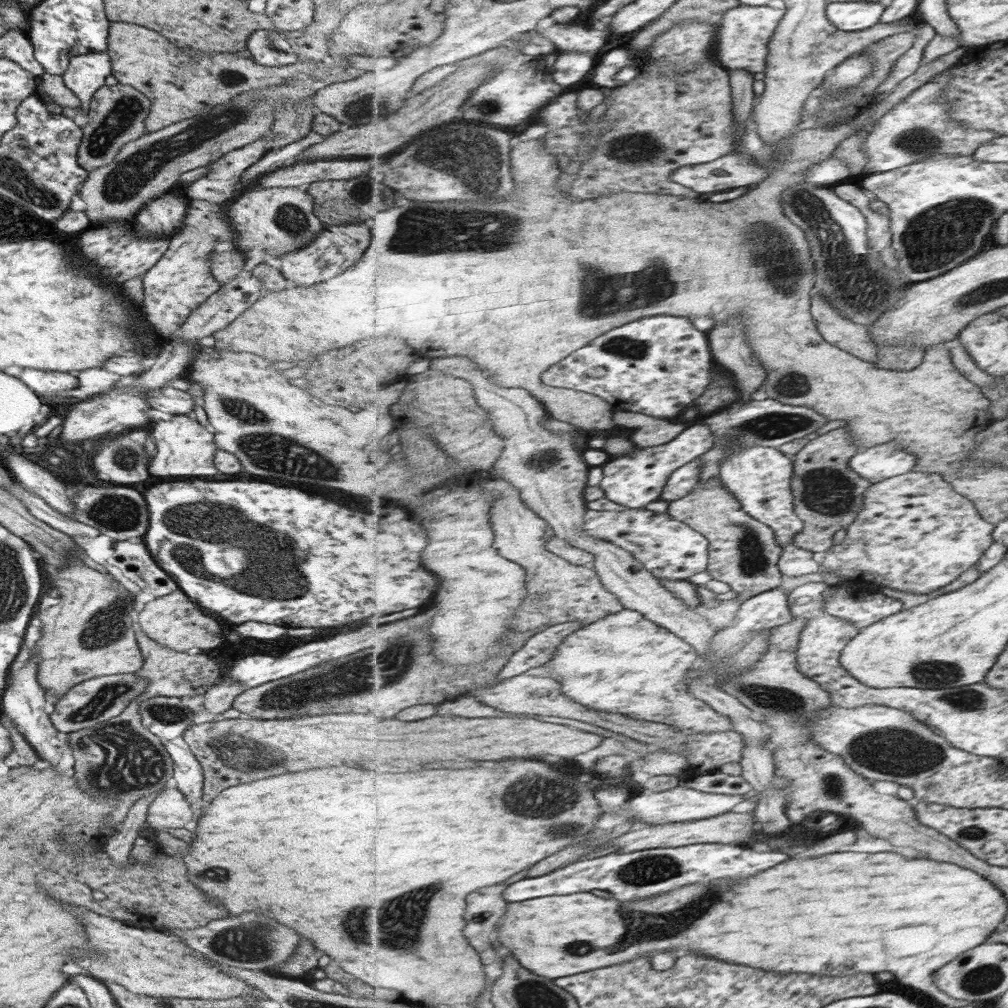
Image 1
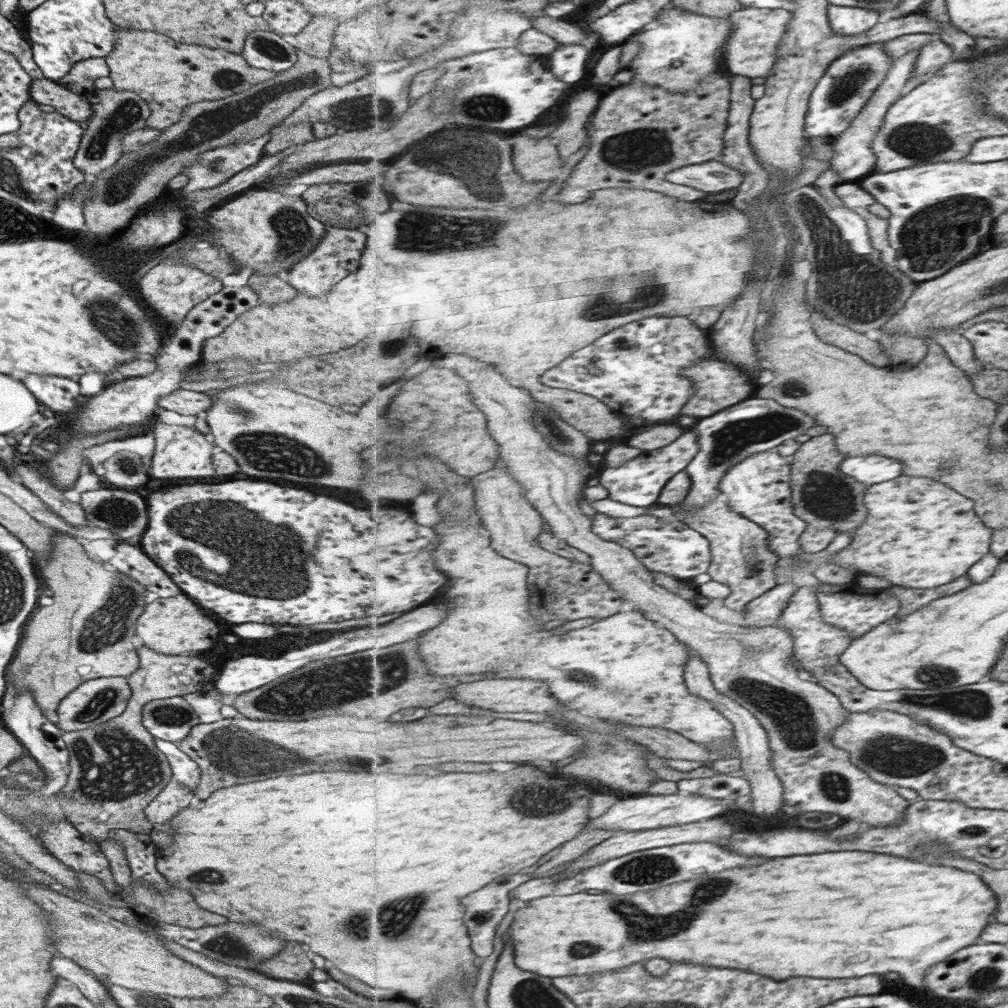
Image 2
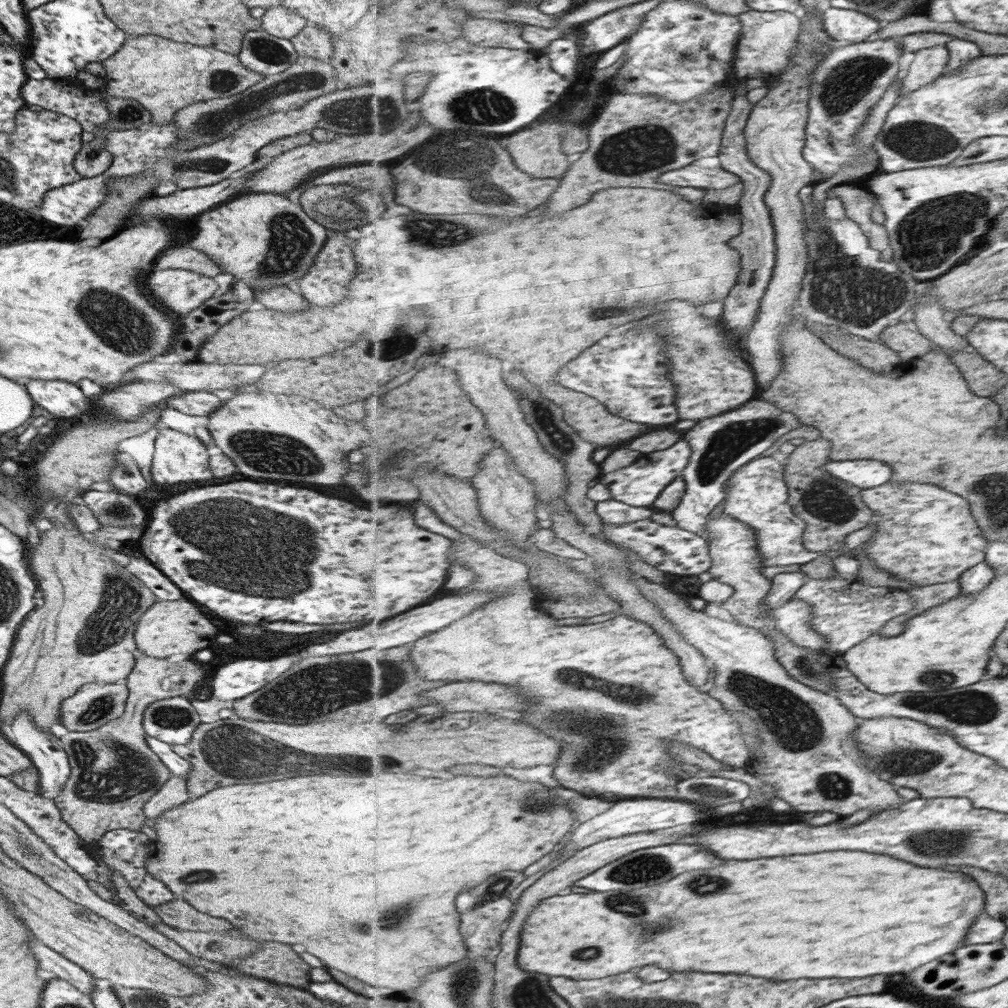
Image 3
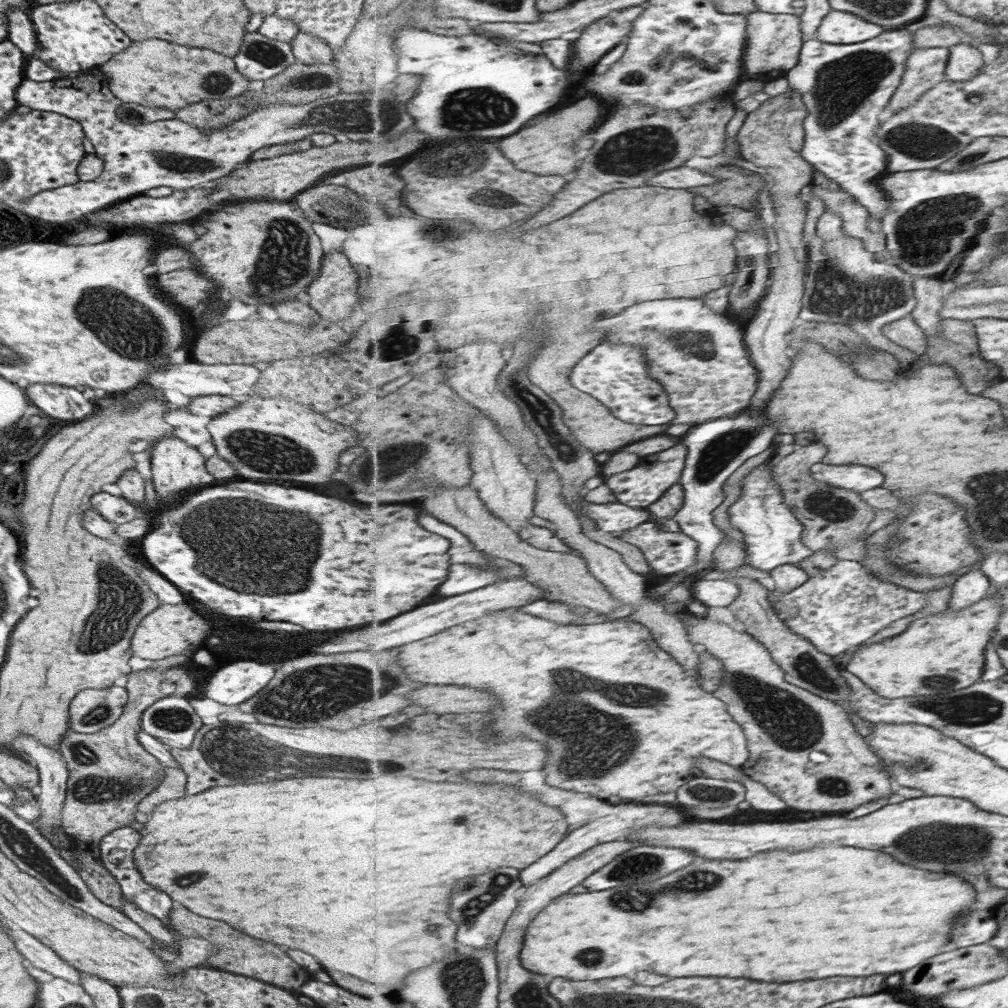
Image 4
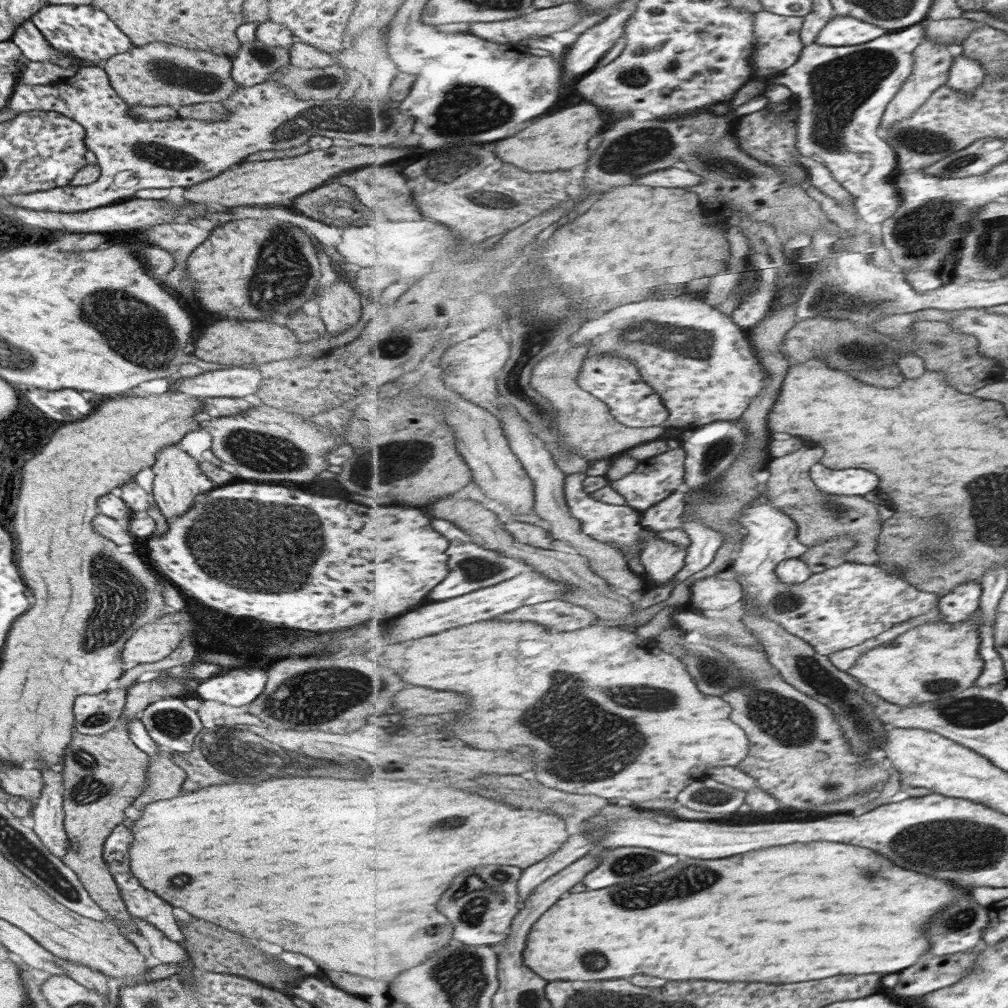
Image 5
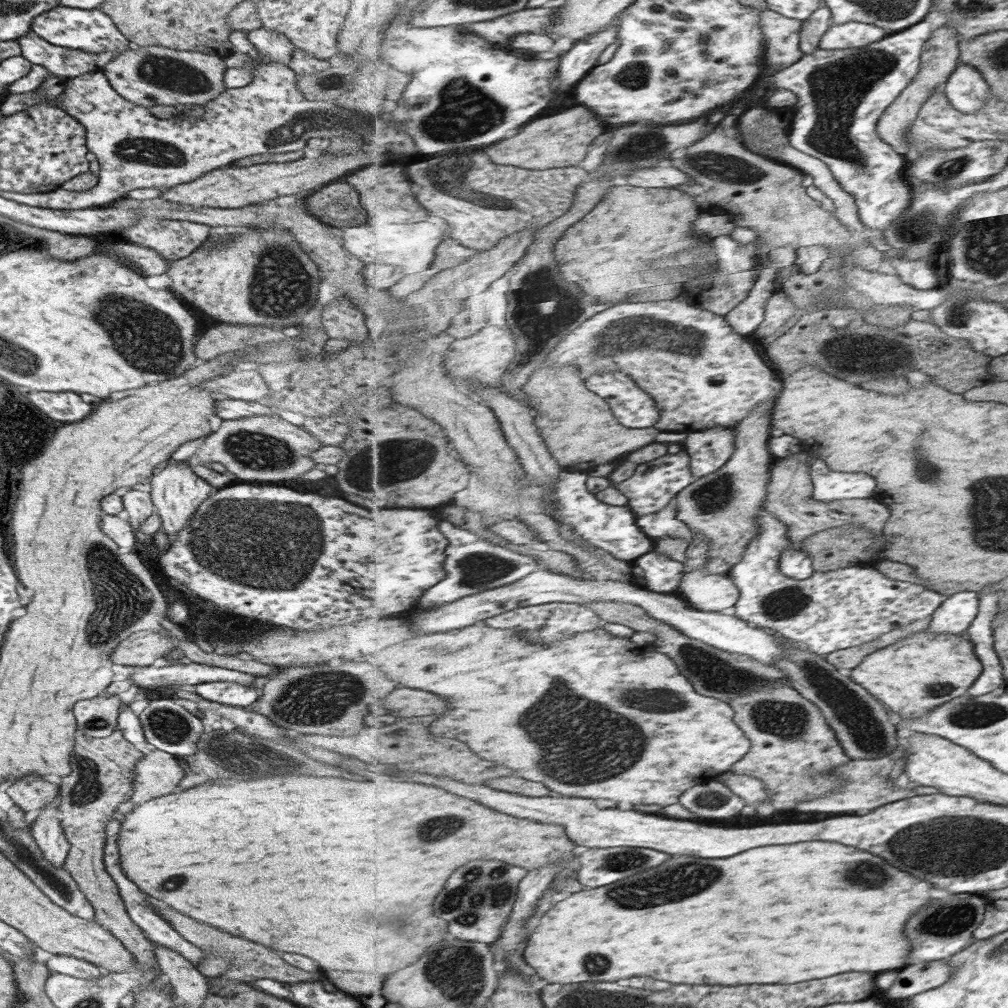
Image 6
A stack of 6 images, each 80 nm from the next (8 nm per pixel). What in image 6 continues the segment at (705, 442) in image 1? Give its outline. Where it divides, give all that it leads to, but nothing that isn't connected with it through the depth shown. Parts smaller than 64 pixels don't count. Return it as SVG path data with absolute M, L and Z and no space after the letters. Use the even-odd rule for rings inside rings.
M680 450L675 453L675 456L661 458L663 464L649 462L649 466L641 466L629 480L617 484L617 488L627 496L627 505L632 508L637 517L658 513L675 499L684 488L694 482L691 461L689 453L686 450Z

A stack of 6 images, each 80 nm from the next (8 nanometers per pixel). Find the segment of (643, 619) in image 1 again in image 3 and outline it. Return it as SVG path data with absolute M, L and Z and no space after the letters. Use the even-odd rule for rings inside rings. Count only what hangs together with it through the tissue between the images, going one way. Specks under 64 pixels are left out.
M463 535L459 544L453 544L450 550L451 564L463 562L476 574L476 581L470 590L492 592L496 597L479 610L471 612L467 618L461 618L459 622L441 628L441 632L429 634L415 642L411 658L419 668L419 676L431 681L439 678L501 682L521 688L525 696L539 696L539 700L543 700L543 708L539 708L539 712L527 712L525 720L519 721L543 728L548 735L565 742L563 756L557 758L553 770L553 778L562 787L579 790L579 793L587 796L613 794L627 798L649 798L651 790L677 784L667 772L681 768L681 762L667 754L671 740L697 746L730 768L745 768L749 763L752 754L745 744L740 723L724 708L722 701L708 693L708 689L695 687L687 680L679 655L647 621L624 613L602 623L567 626L535 606L539 594L531 590L527 583L527 564L502 556L469 535Z

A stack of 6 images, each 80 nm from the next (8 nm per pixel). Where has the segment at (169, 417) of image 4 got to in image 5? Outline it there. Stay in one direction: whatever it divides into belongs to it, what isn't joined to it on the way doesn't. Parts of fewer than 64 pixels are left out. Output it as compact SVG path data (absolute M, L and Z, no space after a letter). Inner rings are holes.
M196 414L193 416L193 423L200 425L195 427L192 431L186 432L178 445L189 456L196 458L197 462L207 461L213 464L219 464L219 459L211 452L211 435L204 429L201 424L206 422L207 416L205 414Z

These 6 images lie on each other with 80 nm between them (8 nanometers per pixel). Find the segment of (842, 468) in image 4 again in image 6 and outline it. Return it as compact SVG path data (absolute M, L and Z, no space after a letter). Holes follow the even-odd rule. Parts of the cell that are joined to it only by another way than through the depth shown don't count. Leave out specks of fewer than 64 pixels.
M825 458L812 460L811 477L814 481L814 498L818 501L831 502L834 500L849 500L869 498L878 489L878 479L862 472L837 472L834 471L825 461Z

